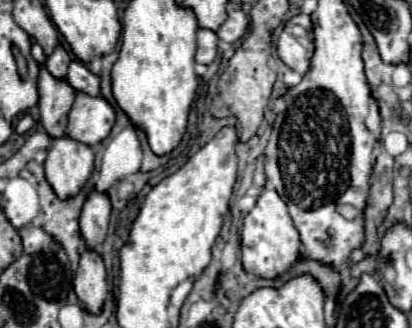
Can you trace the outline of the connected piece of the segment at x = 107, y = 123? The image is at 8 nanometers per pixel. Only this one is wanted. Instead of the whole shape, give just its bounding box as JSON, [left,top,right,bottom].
[66,93,114,147]

